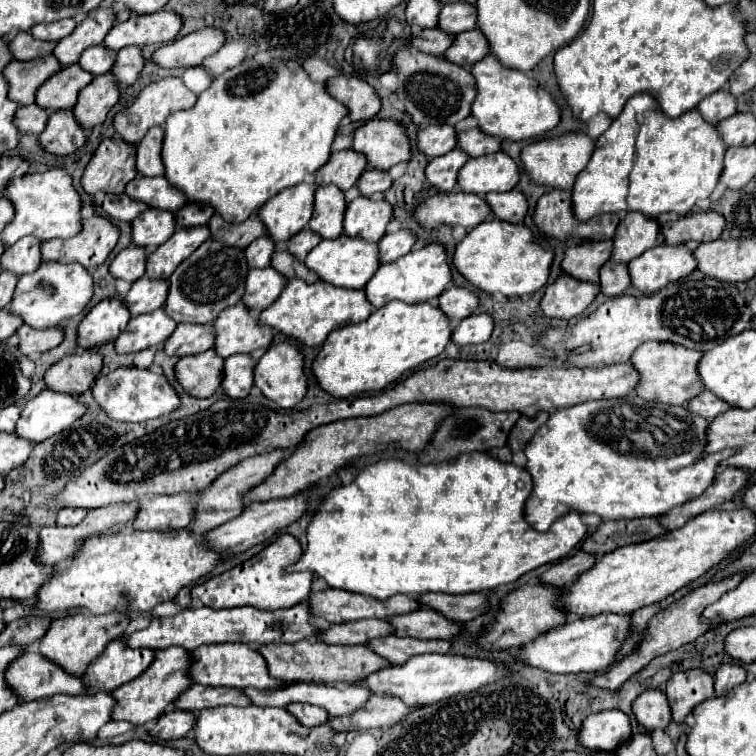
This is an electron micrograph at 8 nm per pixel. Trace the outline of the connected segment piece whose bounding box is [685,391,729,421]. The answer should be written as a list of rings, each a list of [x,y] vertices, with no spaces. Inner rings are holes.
[[[701,391],[697,397],[693,397],[691,401],[685,403],[685,407],[693,413],[693,415],[699,415],[703,419],[715,419],[719,413],[727,411],[729,405],[723,405],[723,401],[719,401],[717,397],[711,397],[711,393],[707,391]]]

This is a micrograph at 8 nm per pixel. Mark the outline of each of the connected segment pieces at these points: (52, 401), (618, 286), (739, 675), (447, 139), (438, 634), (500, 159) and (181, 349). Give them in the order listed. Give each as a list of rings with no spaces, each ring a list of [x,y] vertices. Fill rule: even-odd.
[[[43,389],[39,395],[27,401],[15,431],[21,437],[27,437],[31,443],[39,443],[71,427],[85,413],[87,405],[83,405],[77,397]]]
[[[609,261],[607,265],[603,265],[599,285],[601,285],[601,293],[607,295],[607,297],[621,295],[631,285],[627,263],[613,263],[613,261]]]
[[[723,663],[715,673],[715,695],[729,693],[735,685],[741,685],[747,677],[747,671],[739,663]]]
[[[427,125],[417,135],[417,147],[427,159],[445,155],[457,147],[457,129],[451,125]]]
[[[417,609],[407,615],[395,615],[387,619],[397,637],[415,637],[415,639],[451,639],[461,633],[461,627],[431,609]]]
[[[503,151],[469,159],[459,171],[461,191],[487,195],[491,191],[511,191],[519,183],[517,163]]]
[[[179,323],[163,349],[167,355],[185,357],[185,355],[203,353],[211,349],[213,343],[215,343],[215,329],[211,323],[205,323],[205,325]]]

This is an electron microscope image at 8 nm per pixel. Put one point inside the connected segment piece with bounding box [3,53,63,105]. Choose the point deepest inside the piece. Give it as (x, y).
(24, 77)

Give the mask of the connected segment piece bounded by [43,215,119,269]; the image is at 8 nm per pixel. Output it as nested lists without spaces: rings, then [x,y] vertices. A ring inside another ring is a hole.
[[[105,217],[83,221],[79,235],[67,239],[49,239],[43,243],[43,259],[59,263],[81,263],[85,269],[99,267],[117,245],[119,229]]]

